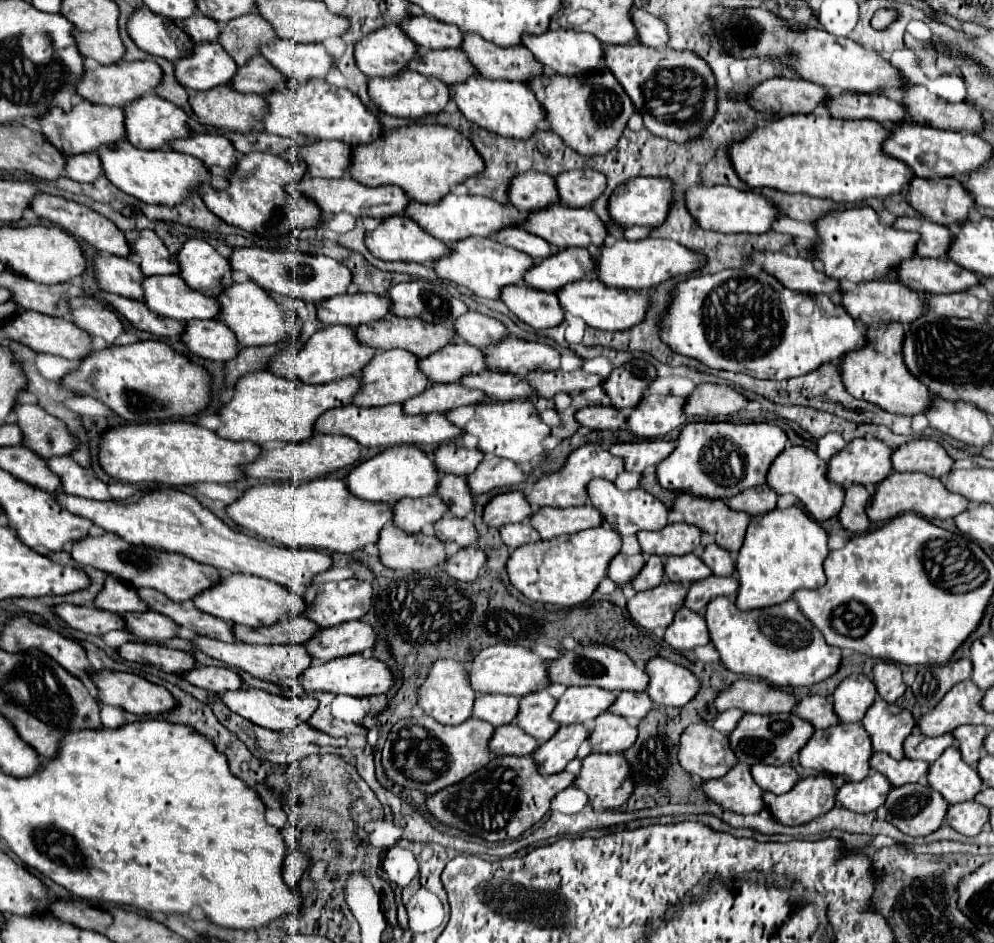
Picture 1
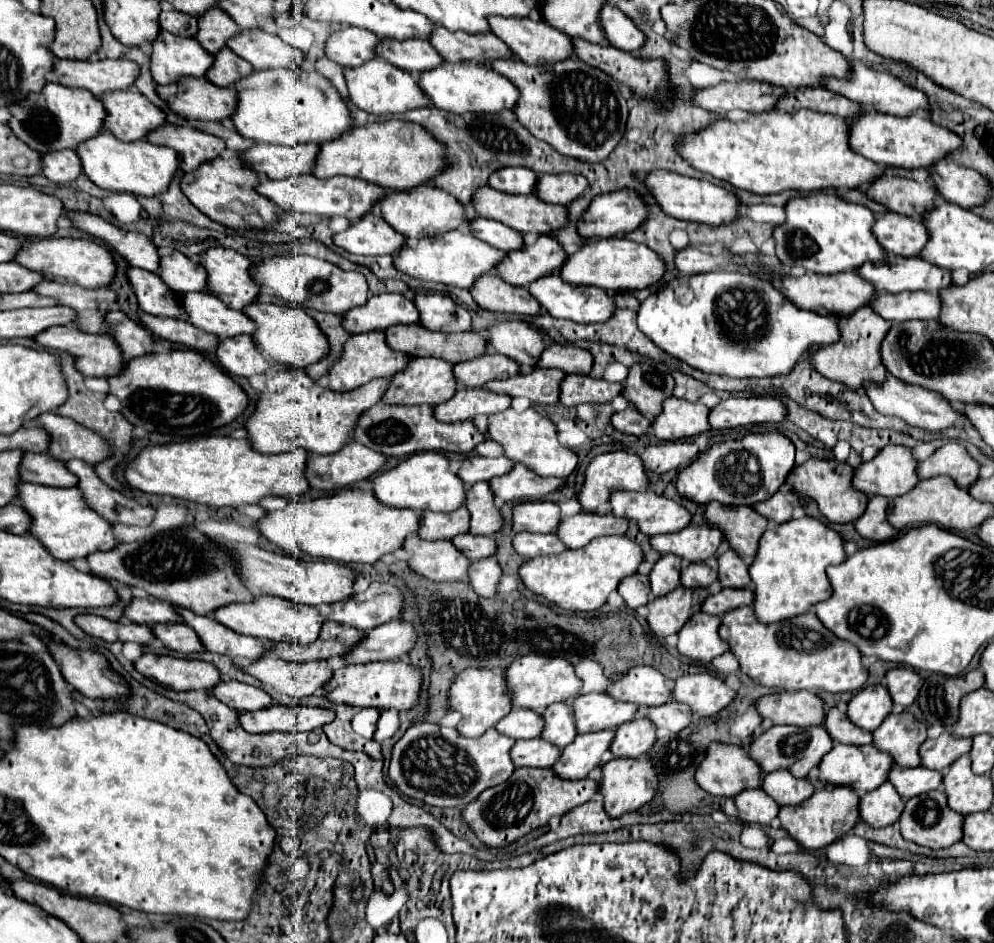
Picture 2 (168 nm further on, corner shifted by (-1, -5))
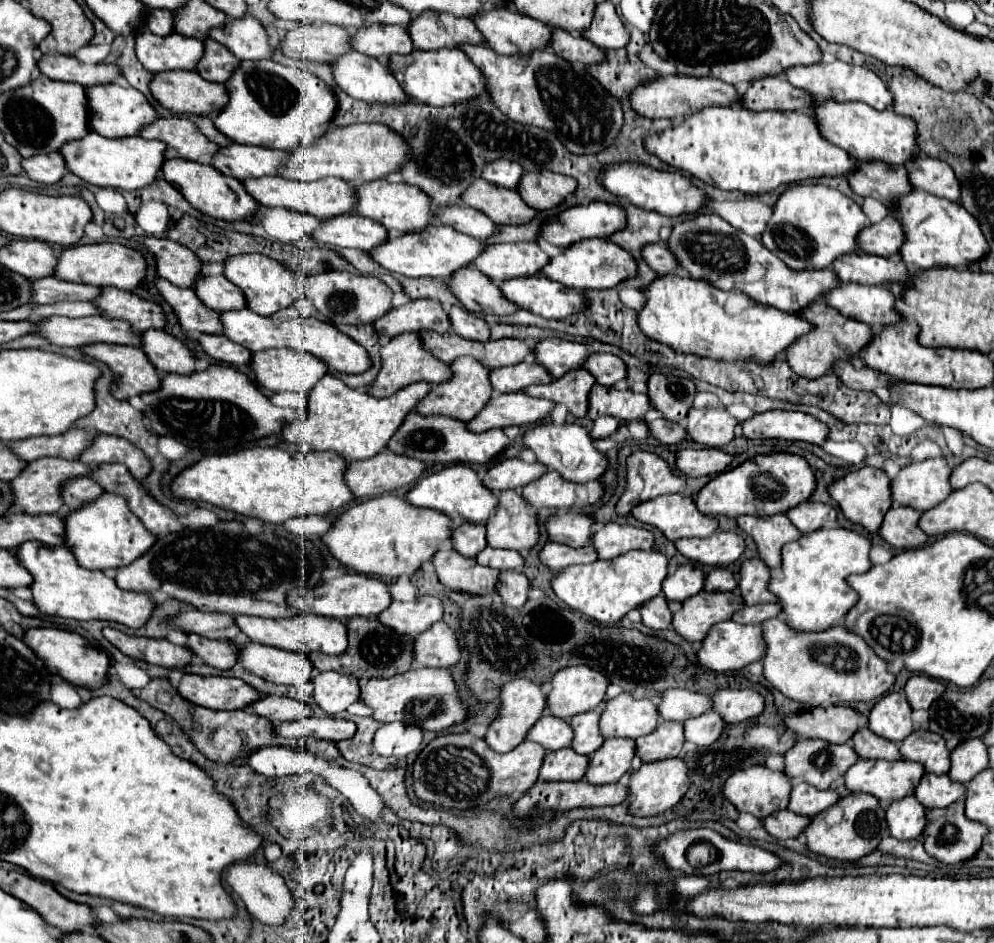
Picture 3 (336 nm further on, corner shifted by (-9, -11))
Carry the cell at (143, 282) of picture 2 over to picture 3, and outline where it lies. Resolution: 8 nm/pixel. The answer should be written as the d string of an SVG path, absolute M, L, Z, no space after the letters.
M157 279L157 289L165 297L165 301L173 307L183 331L199 331L199 333L223 333L223 325L219 323L219 313L209 309L193 289L181 289L165 279Z

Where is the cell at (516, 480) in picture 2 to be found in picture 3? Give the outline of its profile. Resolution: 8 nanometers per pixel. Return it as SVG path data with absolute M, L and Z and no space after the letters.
M549 471L541 479L523 487L523 497L533 507L589 507L595 505L603 495L601 481L573 483L563 479L557 471Z

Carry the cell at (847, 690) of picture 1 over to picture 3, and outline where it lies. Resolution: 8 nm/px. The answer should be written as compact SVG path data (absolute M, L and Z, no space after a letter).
M887 693L869 713L869 729L879 737L891 739L895 743L903 741L913 731L911 705L907 697L899 693Z

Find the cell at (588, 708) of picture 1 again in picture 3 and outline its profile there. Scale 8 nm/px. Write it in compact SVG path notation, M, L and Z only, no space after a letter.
M621 693L619 697L607 701L605 711L601 713L601 733L605 739L609 737L643 737L655 731L659 725L659 711L657 707L641 697L635 699L629 693Z

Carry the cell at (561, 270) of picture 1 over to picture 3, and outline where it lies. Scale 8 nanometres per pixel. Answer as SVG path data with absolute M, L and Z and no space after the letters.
M523 241L491 243L471 265L485 273L493 283L501 283L513 277L537 275L545 263L549 263L549 257L541 251L541 247L535 241Z

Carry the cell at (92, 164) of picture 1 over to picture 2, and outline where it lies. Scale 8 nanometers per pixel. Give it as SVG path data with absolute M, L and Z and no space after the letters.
M71 149L43 155L43 175L59 185L75 181L83 173L79 155Z

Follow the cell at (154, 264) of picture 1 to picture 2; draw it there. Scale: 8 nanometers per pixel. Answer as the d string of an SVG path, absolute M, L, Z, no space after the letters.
M173 251L171 255L161 255L157 275L175 293L203 291L207 281L205 269L201 265L195 265L189 257L179 251Z

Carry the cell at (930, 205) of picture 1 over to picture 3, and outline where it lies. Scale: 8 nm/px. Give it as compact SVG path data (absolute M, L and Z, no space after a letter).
M879 161L857 165L859 171L855 171L855 175L847 175L847 181L853 193L861 197L873 197L883 205L891 205L893 199L911 191L905 165L889 165Z

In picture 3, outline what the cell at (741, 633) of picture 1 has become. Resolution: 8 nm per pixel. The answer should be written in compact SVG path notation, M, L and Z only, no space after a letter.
M775 617L763 623L763 635L767 643L763 657L767 681L785 697L807 707L873 701L895 683L895 675L887 671L887 661L879 659L861 635L853 635L843 625L819 633L803 633L787 627L785 619Z

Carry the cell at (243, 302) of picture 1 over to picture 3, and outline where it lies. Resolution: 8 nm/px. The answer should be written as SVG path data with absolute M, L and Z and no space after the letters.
M311 317L311 319L301 319L301 323L299 321L285 321L285 323L281 323L281 329L291 339L289 349L307 351L307 353L319 357L321 361L325 361L331 367L331 371L363 373L371 367L371 357L367 355L367 349L363 345L359 345L355 339L351 339L349 335L341 333L333 323L325 323L325 321Z

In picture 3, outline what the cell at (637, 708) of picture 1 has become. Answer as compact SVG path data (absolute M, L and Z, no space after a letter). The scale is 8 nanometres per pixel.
M709 711L701 717L693 717L683 725L685 725L687 741L693 741L695 745L701 745L701 747L715 743L715 739L719 739L719 735L727 727L727 723L723 723L723 717L715 711Z

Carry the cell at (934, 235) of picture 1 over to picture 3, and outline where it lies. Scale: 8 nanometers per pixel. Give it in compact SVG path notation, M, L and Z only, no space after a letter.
M891 215L859 231L859 251L869 255L889 257L899 253L903 243L903 229Z

